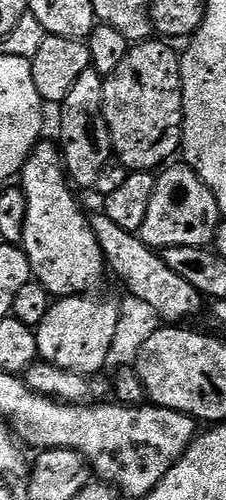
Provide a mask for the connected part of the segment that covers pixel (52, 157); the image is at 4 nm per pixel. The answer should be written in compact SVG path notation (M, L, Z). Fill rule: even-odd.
M39 141L35 145L22 167L20 186L28 203L20 246L30 262L31 276L44 285L49 295L58 299L93 292L102 274L107 274L106 259L102 256L100 241L96 241L96 233L92 233L89 218L82 216L74 200L75 192L68 182L57 142Z

